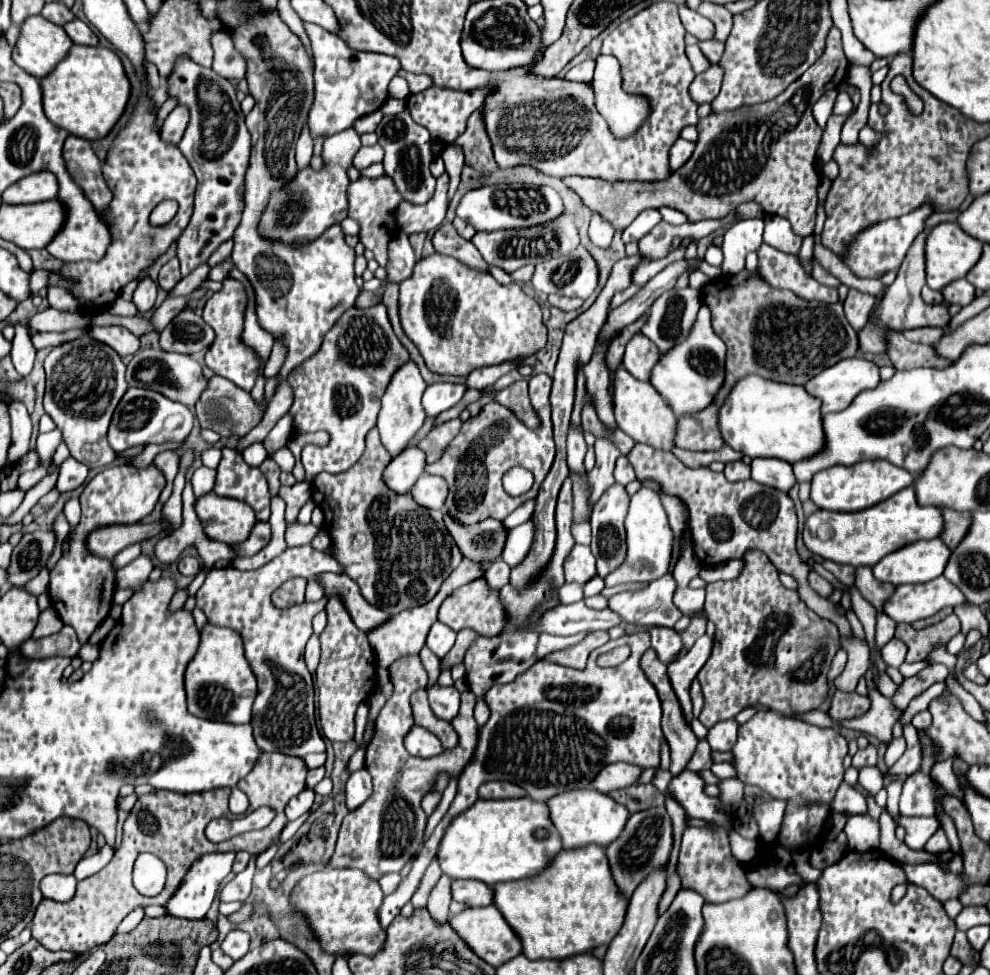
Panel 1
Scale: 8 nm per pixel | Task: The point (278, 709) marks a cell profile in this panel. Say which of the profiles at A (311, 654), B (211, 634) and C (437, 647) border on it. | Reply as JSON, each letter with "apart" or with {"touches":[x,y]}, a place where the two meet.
{"A":{"touches":[304,657]},"B":{"touches":[246,660]},"C":"apart"}

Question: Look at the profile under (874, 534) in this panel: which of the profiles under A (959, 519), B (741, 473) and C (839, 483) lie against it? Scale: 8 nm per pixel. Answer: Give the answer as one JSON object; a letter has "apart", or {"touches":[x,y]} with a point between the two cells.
{"A":{"touches":[944,523]},"B":"apart","C":{"touches":[869,506]}}

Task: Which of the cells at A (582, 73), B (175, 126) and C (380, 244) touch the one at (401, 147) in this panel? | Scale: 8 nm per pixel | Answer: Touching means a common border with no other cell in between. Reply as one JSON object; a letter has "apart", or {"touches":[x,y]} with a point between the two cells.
{"A":"apart","B":"apart","C":{"touches":[395,186]}}

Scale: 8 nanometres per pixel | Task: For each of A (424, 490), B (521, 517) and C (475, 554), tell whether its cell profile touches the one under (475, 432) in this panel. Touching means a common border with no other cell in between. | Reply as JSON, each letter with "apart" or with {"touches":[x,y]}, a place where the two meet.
{"A":{"touches":[447,485]},"B":{"touches":[518,506]},"C":{"touches":[472,523]}}

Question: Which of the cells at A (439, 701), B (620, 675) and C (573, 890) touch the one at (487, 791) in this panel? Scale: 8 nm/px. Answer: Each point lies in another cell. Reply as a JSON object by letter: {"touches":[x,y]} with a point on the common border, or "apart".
{"A":"apart","B":{"touches":[502,780]},"C":"apart"}

